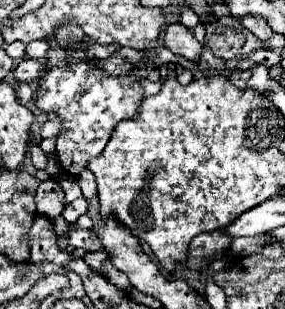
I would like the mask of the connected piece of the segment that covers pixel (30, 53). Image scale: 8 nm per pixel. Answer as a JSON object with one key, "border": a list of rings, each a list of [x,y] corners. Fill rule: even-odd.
{"border":[[[33,41],[33,43],[27,43],[25,45],[25,53],[31,59],[43,59],[47,55],[47,47],[49,45],[45,41]]]}

